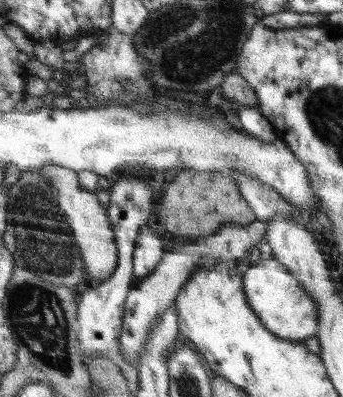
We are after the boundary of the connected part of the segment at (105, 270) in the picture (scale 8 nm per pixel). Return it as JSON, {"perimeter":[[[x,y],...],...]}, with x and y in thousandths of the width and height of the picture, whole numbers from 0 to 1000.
{"perimeter":[[[128,416],[114,426],[125,441],[143,448],[169,496],[169,511],[178,529],[198,549],[198,562],[216,599],[222,620],[233,632],[259,708],[280,715],[306,708],[327,698],[338,673],[347,668],[341,657],[341,620],[338,607],[329,607],[329,584],[324,582],[321,552],[306,542],[300,516],[289,511],[289,496],[277,496],[277,486],[259,486],[233,469],[233,448],[224,431],[213,431],[195,421],[175,416]]]}

